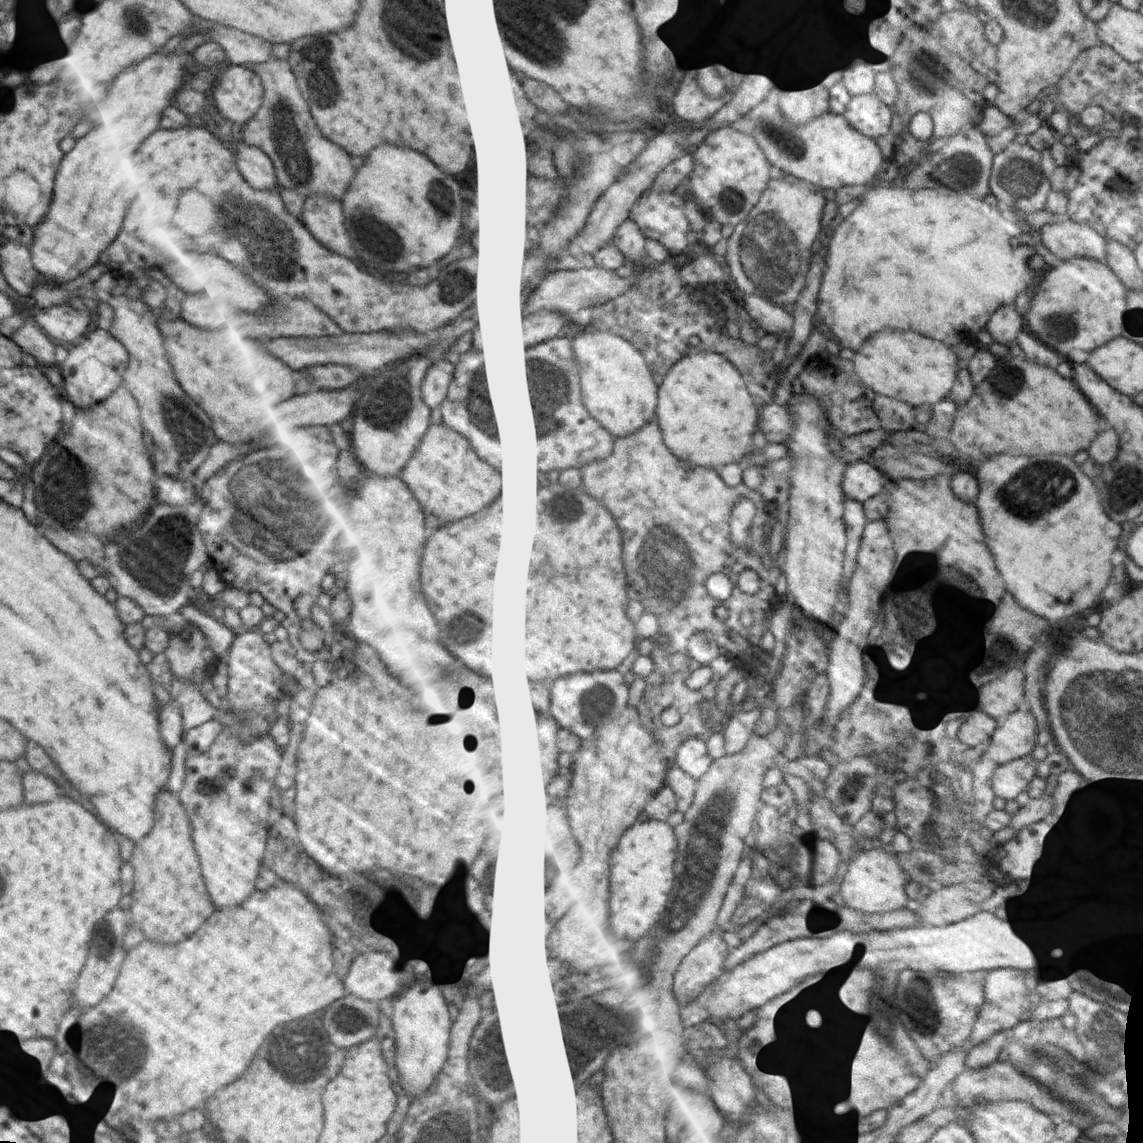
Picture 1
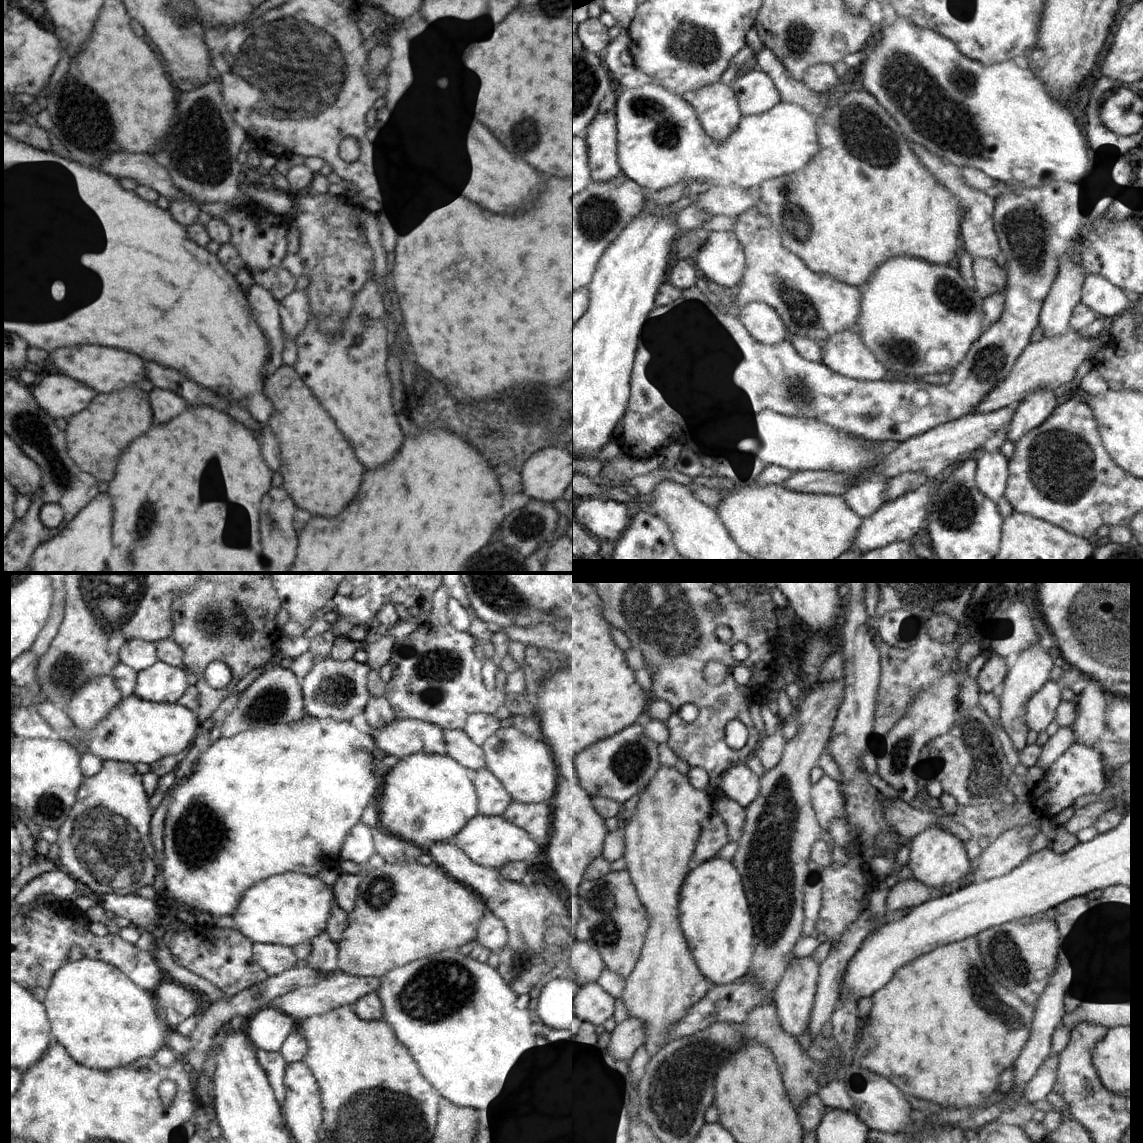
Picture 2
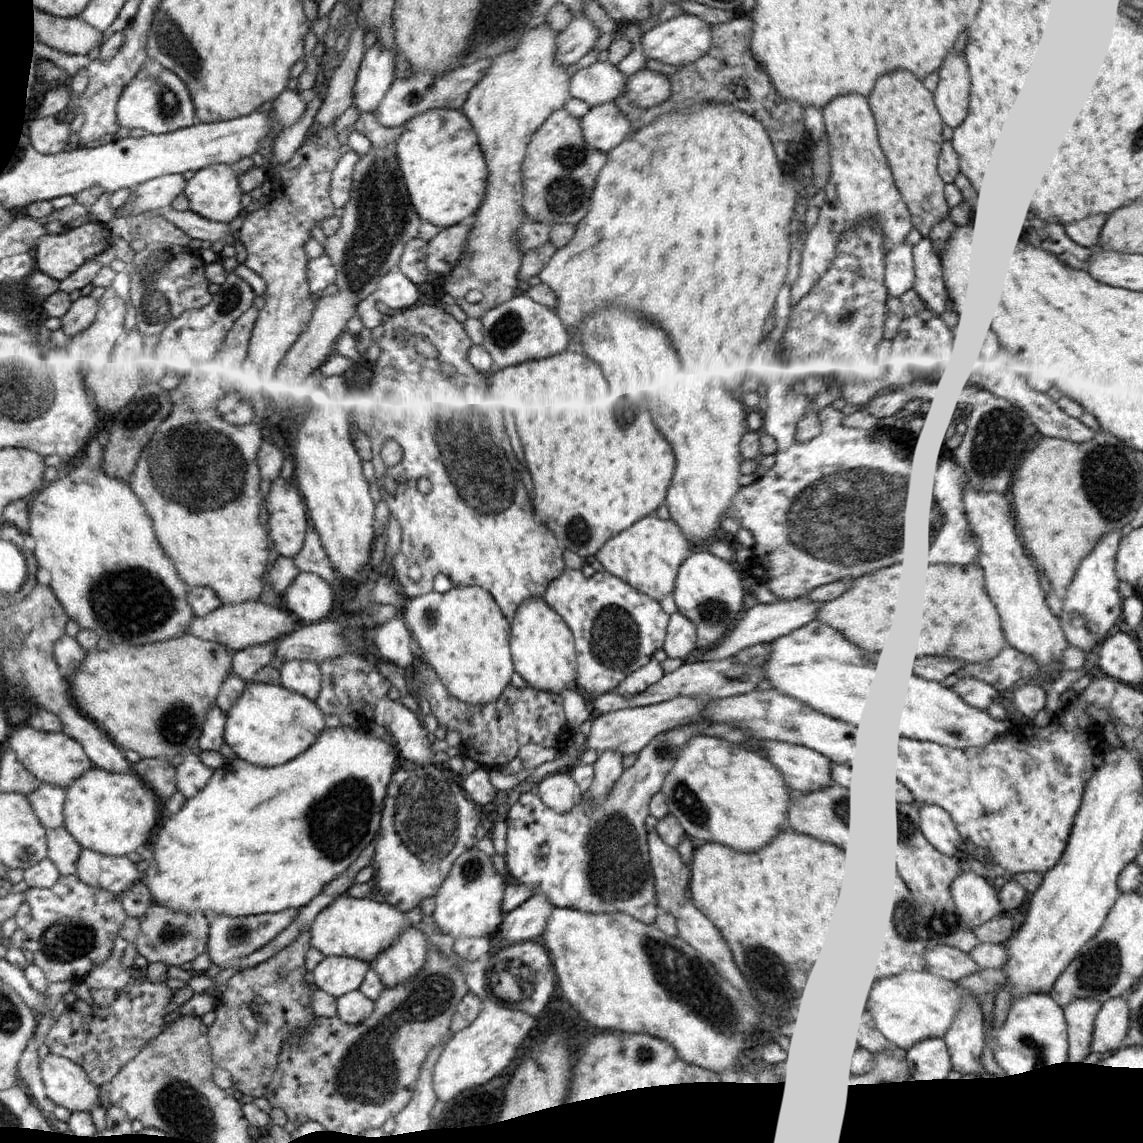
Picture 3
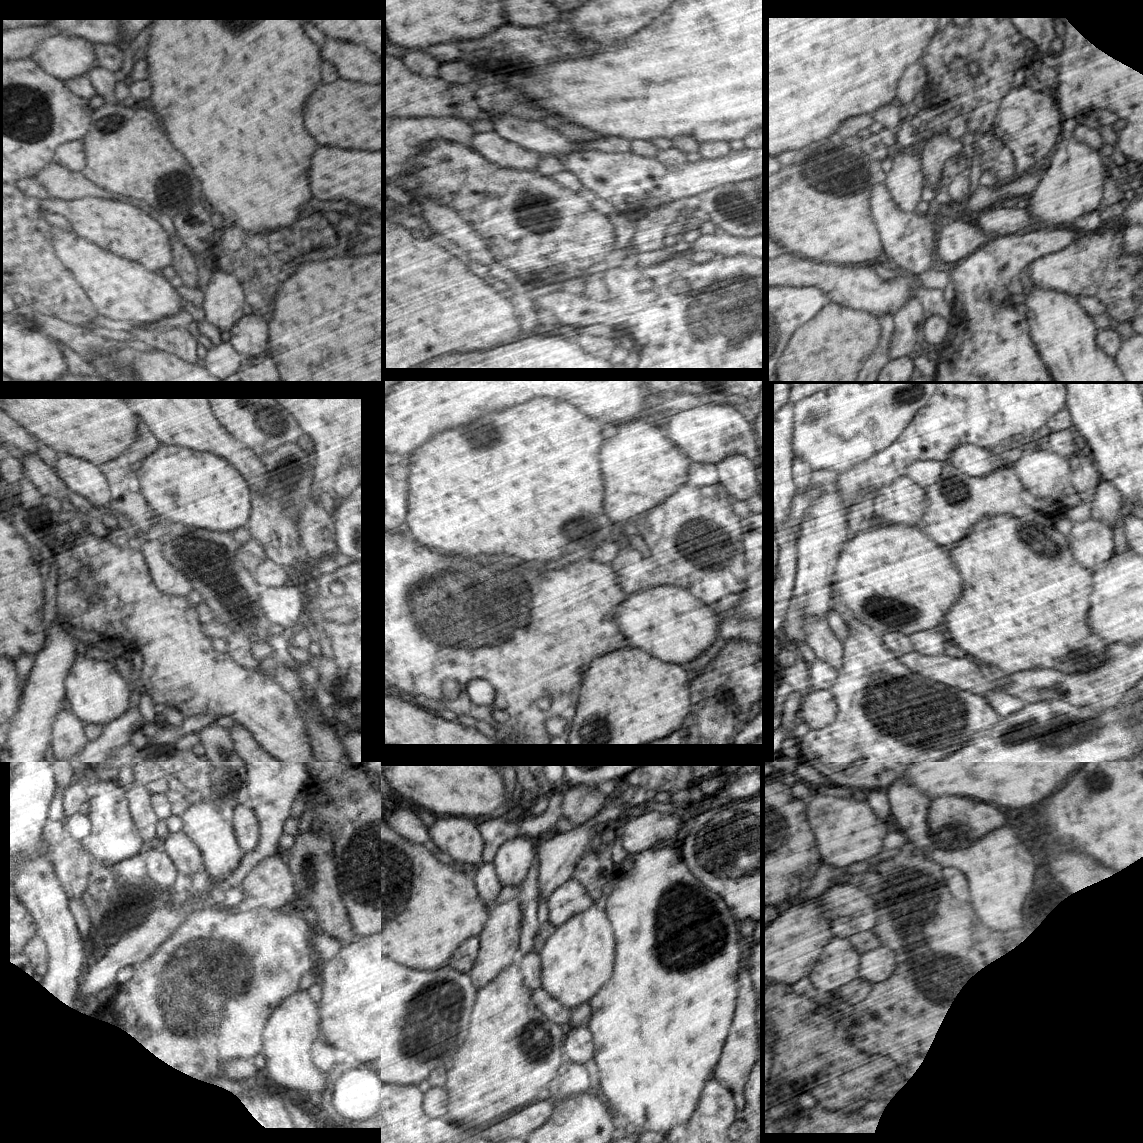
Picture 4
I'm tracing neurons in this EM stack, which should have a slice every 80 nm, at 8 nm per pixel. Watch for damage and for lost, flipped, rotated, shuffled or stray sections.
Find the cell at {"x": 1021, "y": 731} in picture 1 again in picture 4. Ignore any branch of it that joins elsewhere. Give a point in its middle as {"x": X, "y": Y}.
{"x": 203, "y": 822}

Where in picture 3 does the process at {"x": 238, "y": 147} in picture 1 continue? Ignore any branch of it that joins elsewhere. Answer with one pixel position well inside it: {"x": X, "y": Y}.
{"x": 937, "y": 826}

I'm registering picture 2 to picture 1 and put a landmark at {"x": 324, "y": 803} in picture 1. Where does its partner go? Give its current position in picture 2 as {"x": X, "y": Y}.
{"x": 437, "y": 327}

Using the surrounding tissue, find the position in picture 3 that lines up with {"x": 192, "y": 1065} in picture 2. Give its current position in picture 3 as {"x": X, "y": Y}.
{"x": 396, "y": 574}

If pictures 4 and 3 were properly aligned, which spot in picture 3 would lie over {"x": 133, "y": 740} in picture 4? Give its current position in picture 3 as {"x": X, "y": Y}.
{"x": 193, "y": 237}

